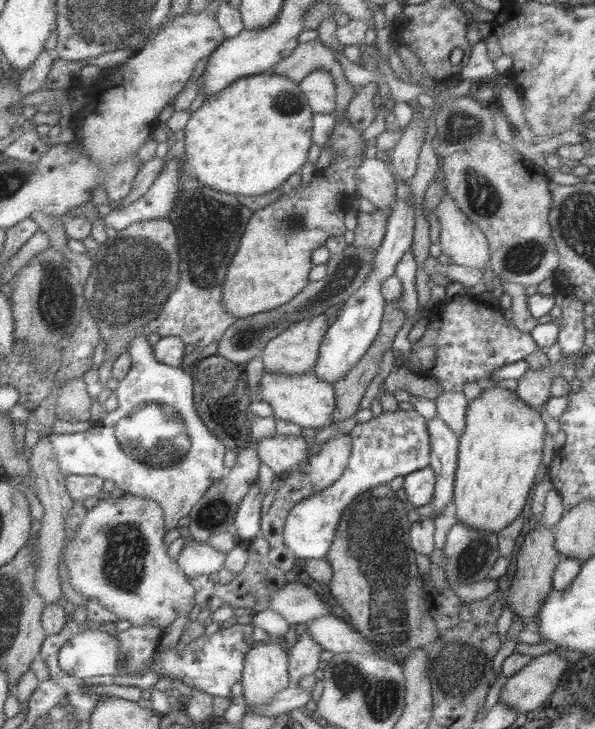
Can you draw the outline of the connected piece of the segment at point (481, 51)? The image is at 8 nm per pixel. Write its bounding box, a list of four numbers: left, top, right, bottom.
[461,40,499,83]

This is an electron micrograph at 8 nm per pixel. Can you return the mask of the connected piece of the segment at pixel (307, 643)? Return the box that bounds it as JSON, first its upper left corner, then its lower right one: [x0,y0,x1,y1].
[291,630,326,685]

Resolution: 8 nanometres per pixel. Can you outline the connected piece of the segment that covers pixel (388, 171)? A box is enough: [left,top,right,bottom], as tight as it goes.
[358,157,396,210]

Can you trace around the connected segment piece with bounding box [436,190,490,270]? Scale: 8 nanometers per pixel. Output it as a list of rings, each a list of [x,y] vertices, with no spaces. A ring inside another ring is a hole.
[[[446,190],[436,208],[442,225],[441,250],[455,265],[484,270],[490,260],[487,238],[459,209],[456,200]]]

